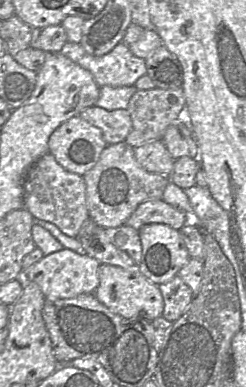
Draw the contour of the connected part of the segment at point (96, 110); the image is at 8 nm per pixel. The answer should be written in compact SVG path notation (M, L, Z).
M91 106L81 111L79 116L101 130L107 145L125 141L132 129L127 109L108 111L98 106Z

